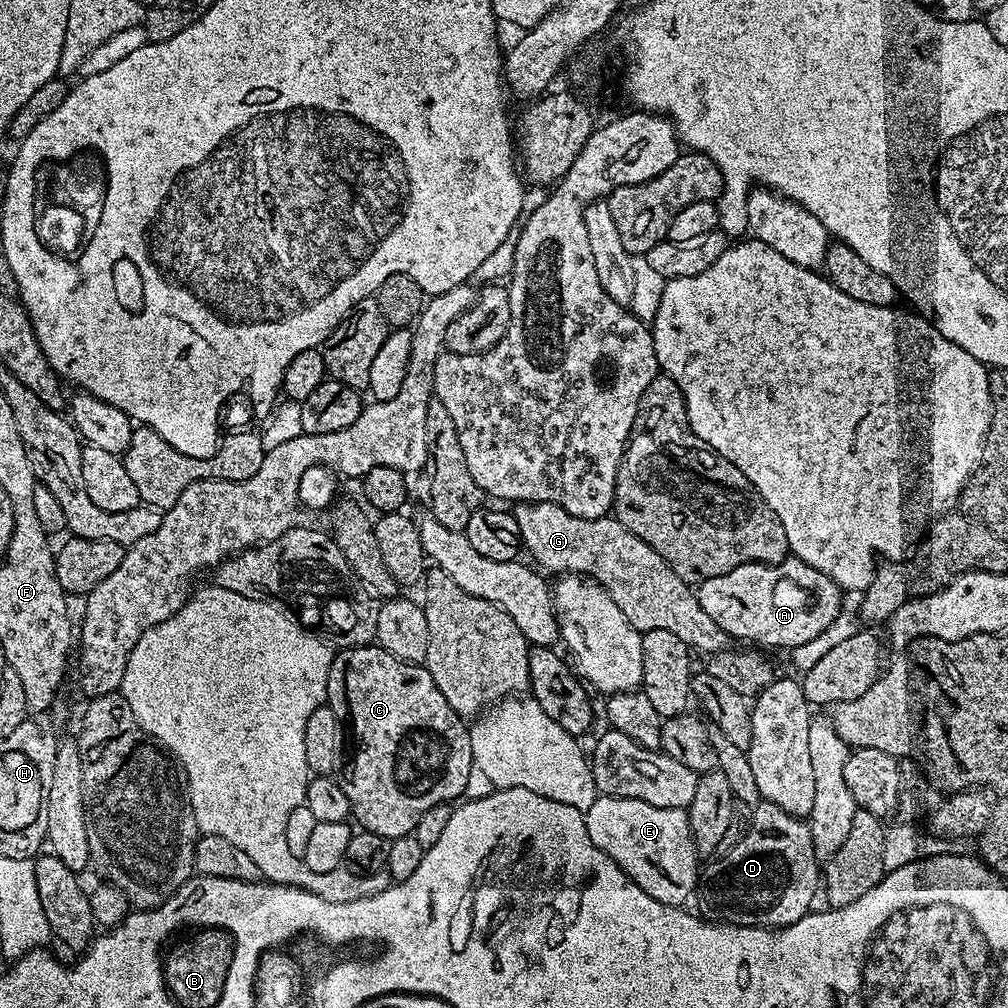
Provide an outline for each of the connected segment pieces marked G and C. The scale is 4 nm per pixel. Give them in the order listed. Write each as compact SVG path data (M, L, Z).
M553 503L516 504L512 513L518 522L521 545L541 564L536 563L545 573L575 574L598 581L610 594L610 598L614 598L614 606L618 606L618 610L626 614L626 622L630 622L630 626L637 628L641 634L650 630L670 630L670 634L678 634L678 638L682 638L689 649L697 653L704 652L703 654L722 652L729 647L730 637L726 630L722 630L722 626L718 626L718 622L714 622L714 618L710 618L706 610L702 610L693 585L678 578L678 574L670 570L662 554L646 546L646 542L642 542L638 534L630 534L630 530L626 530L626 526L622 526L615 515L609 514L593 520L578 518Z
M363 644L360 648L339 649L332 657L326 704L327 707L334 710L336 716L343 719L345 725L350 729L351 743L352 740L356 743L356 753L353 756L351 753L350 756L352 777L346 780L344 792L350 798L350 806L352 807L352 816L355 823L363 831L382 834L387 840L394 841L400 836L415 833L418 826L418 818L422 818L422 814L426 814L426 810L430 810L430 806L438 806L439 804L455 801L455 796L457 798L463 797L466 790L466 782L470 778L470 770L473 768L469 725L466 723L465 717L459 716L450 706L450 702L446 702L446 698L442 698L442 690L438 690L438 686L434 686L434 678L430 678L428 669L423 664L407 664L398 658L394 658L394 654L390 654L384 648L373 646L372 644Z

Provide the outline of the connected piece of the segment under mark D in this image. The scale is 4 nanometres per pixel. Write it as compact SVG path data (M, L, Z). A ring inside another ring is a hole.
M761 800L751 811L752 818L747 831L737 845L724 856L713 859L713 864L701 871L694 893L695 907L701 917L712 917L725 924L741 924L751 928L784 928L807 916L815 905L812 903L816 896L818 900L822 888L822 864L816 858L807 819L786 814L786 810L774 806L774 802L769 800Z

